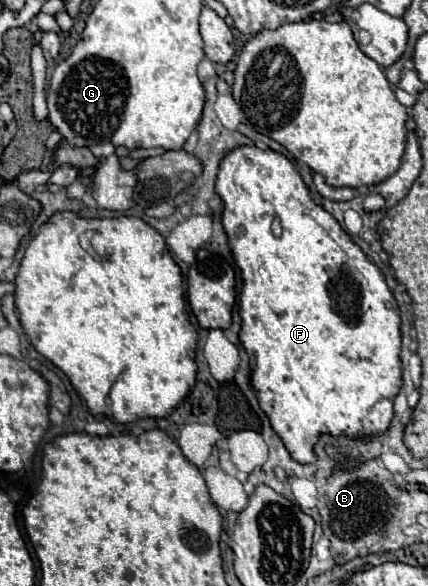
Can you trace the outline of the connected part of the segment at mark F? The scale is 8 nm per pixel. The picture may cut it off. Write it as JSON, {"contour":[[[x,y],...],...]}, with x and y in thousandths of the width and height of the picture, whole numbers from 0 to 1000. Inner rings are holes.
{"contour":[[[558,247],[544,258],[535,258],[512,282],[512,295],[507,295],[507,309],[502,309],[502,329],[516,336],[521,343],[521,367],[516,367],[516,381],[521,391],[535,404],[535,418],[540,418],[540,432],[544,442],[554,449],[554,456],[563,459],[563,473],[568,473],[568,493],[558,503],[558,538],[563,538],[563,568],[558,568],[558,582],[568,589],[568,596],[582,606],[586,616],[586,657],[600,671],[605,691],[610,698],[629,708],[633,715],[633,729],[647,735],[647,742],[661,749],[666,763],[675,766],[680,780],[694,790],[731,790],[736,787],[736,773],[731,773],[731,759],[745,749],[750,739],[773,739],[773,742],[820,742],[820,746],[867,746],[871,739],[900,735],[918,715],[918,681],[937,664],[937,616],[932,616],[932,602],[937,602],[937,568],[932,568],[932,527],[928,517],[900,483],[895,466],[886,462],[886,456],[876,449],[867,449],[853,432],[815,408],[815,401],[792,387],[792,381],[783,377],[778,367],[769,367],[750,350],[741,350],[727,333],[722,323],[713,319],[703,299],[689,292],[689,285],[680,282],[680,275],[647,261],[647,258],[614,258],[596,247]],[[638,363],[647,363],[657,370],[657,404],[638,404],[633,398],[633,377],[638,377]]]}

